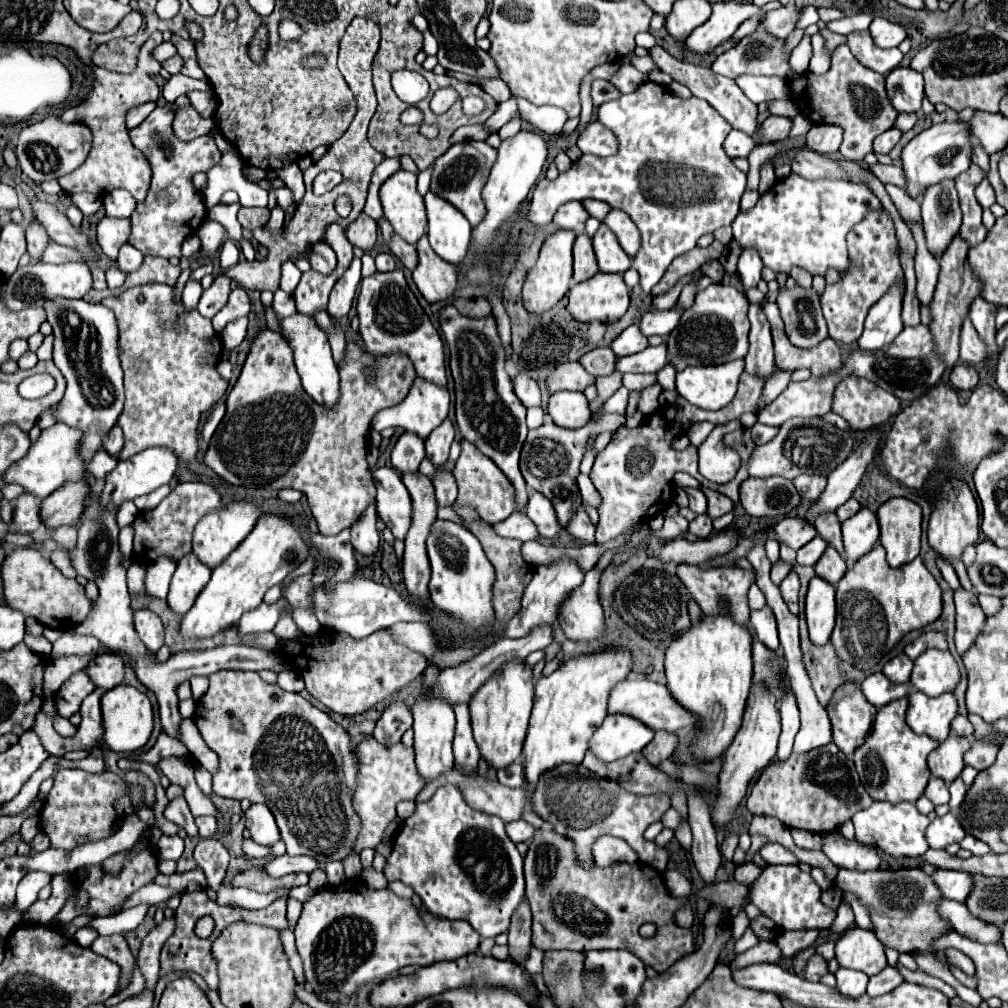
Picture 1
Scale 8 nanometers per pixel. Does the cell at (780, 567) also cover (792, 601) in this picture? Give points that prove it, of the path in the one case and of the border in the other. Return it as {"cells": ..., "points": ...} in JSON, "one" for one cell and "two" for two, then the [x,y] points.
{"cells":"two","points":[[777,585],[780,585],[780,582],[782,582],[782,580],[784,580],[784,578],[786,578],[786,576],[792,570]]}

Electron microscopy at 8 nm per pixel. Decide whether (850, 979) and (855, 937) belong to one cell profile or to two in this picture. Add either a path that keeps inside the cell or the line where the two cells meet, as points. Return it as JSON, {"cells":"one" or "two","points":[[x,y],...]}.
{"cells":"two","points":[[840,966],[843,966],[844,968],[859,970],[860,972],[867,974],[869,977]]}

